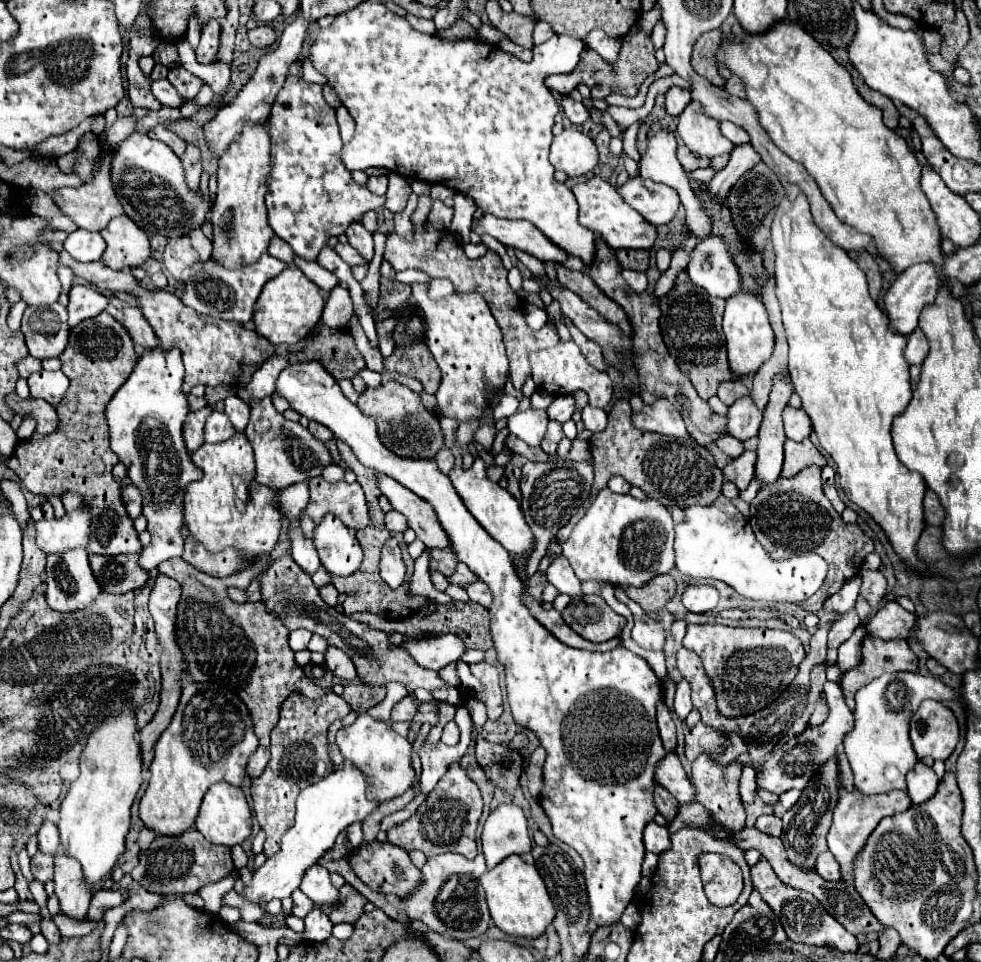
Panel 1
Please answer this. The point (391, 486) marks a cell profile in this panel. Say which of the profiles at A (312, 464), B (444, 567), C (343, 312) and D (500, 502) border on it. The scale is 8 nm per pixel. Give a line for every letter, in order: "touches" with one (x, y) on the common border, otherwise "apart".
A: apart
B: touches (440, 549)
C: apart
D: apart

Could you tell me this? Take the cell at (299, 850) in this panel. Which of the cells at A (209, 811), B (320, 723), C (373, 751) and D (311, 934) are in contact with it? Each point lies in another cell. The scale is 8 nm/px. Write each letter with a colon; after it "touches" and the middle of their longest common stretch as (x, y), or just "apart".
A: apart
B: touches (295, 811)
C: touches (366, 781)
D: apart

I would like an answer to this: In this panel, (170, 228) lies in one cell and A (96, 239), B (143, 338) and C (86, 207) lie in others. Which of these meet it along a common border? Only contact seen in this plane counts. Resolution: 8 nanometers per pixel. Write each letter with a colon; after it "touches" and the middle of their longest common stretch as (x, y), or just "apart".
A: apart
B: apart
C: touches (117, 196)

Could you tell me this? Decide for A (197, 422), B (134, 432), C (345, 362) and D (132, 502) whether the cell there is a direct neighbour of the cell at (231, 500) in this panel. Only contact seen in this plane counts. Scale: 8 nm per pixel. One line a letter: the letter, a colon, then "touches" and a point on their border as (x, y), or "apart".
A: touches (198, 447)
B: touches (190, 483)
C: apart
D: apart

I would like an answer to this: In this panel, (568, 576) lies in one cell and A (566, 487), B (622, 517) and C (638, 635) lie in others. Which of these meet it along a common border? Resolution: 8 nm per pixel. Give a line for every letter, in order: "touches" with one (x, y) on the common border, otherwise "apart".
A: touches (547, 546)
B: touches (569, 562)
C: apart

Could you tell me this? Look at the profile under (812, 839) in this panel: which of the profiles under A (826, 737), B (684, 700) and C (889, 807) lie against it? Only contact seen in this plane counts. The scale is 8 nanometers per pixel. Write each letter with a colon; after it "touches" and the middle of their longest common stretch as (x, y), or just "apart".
A: touches (816, 771)
B: apart
C: touches (832, 817)

